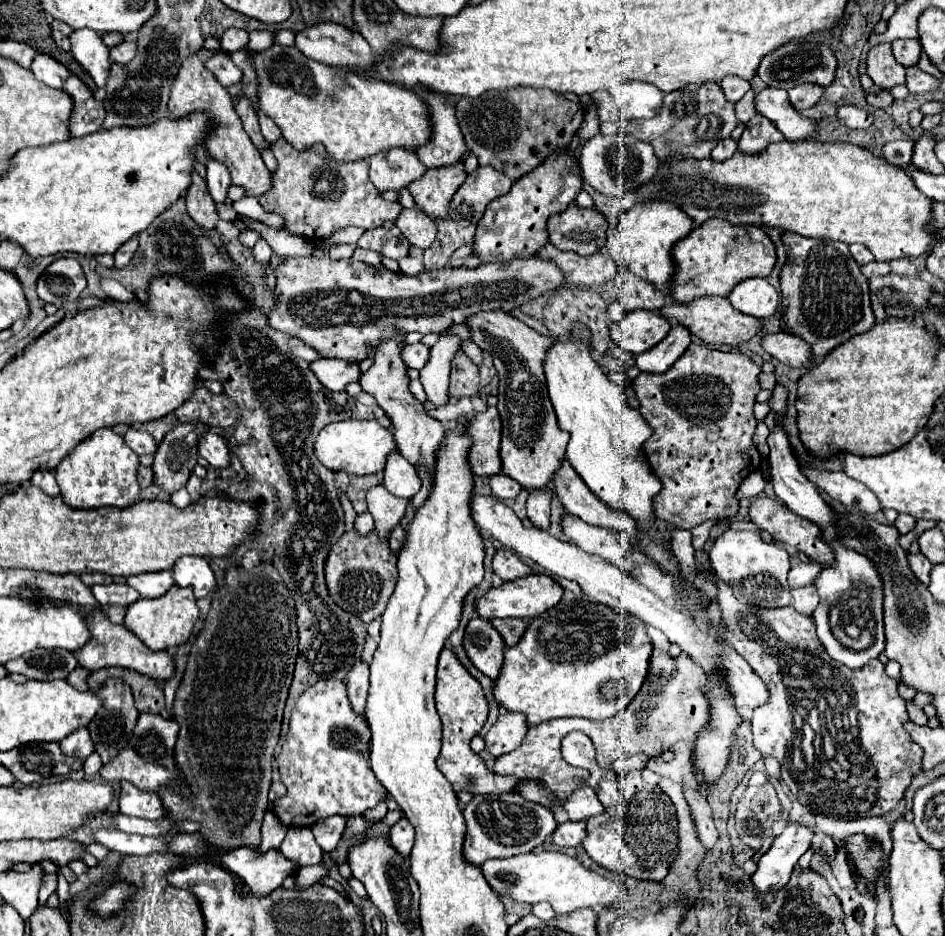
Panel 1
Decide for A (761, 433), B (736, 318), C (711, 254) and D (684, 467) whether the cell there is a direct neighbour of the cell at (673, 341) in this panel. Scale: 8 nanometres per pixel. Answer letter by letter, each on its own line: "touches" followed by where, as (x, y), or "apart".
A: apart
B: touches (685, 328)
C: apart
D: touches (672, 364)

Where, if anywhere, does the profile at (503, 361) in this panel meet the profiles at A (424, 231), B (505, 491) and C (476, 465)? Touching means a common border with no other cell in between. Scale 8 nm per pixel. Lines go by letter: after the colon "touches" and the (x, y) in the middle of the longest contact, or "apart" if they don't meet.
A: apart
B: touches (512, 479)
C: touches (500, 438)

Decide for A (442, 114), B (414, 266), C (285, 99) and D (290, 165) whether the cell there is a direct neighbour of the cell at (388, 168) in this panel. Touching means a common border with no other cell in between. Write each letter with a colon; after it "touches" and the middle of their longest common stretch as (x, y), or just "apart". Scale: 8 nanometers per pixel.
A: touches (420, 160)
B: apart
C: touches (392, 148)
D: touches (369, 178)

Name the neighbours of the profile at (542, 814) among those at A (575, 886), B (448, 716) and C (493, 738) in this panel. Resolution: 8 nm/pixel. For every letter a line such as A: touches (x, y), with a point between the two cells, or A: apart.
A: touches (505, 857)
B: touches (493, 793)
C: apart

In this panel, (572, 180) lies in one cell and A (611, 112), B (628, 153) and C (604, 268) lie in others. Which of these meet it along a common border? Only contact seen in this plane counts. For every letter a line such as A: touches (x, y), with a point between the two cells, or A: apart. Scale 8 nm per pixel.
A: apart
B: touches (580, 171)
C: touches (541, 248)

